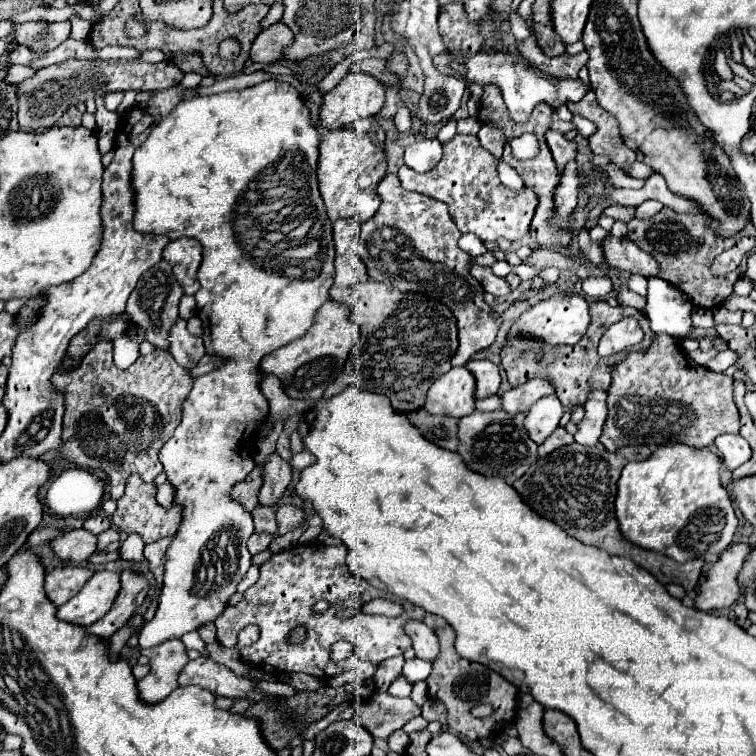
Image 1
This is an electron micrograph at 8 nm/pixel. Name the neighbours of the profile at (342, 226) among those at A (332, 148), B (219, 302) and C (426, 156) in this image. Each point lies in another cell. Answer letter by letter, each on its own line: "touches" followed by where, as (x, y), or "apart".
A: touches (347, 218)
B: touches (332, 239)
C: apart

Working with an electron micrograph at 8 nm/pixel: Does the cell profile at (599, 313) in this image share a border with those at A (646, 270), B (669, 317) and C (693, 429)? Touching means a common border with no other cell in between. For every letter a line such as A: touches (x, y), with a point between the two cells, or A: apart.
A: apart
B: touches (646, 317)
C: touches (610, 377)

